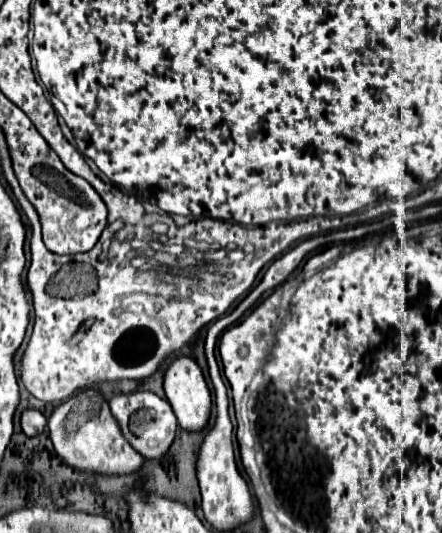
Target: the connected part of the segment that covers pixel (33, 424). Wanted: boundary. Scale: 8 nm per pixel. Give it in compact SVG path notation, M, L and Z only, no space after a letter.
M28 409L22 413L22 431L28 435L28 437L34 437L38 433L44 431L46 427L46 417L40 413L40 411L34 411L34 409Z

